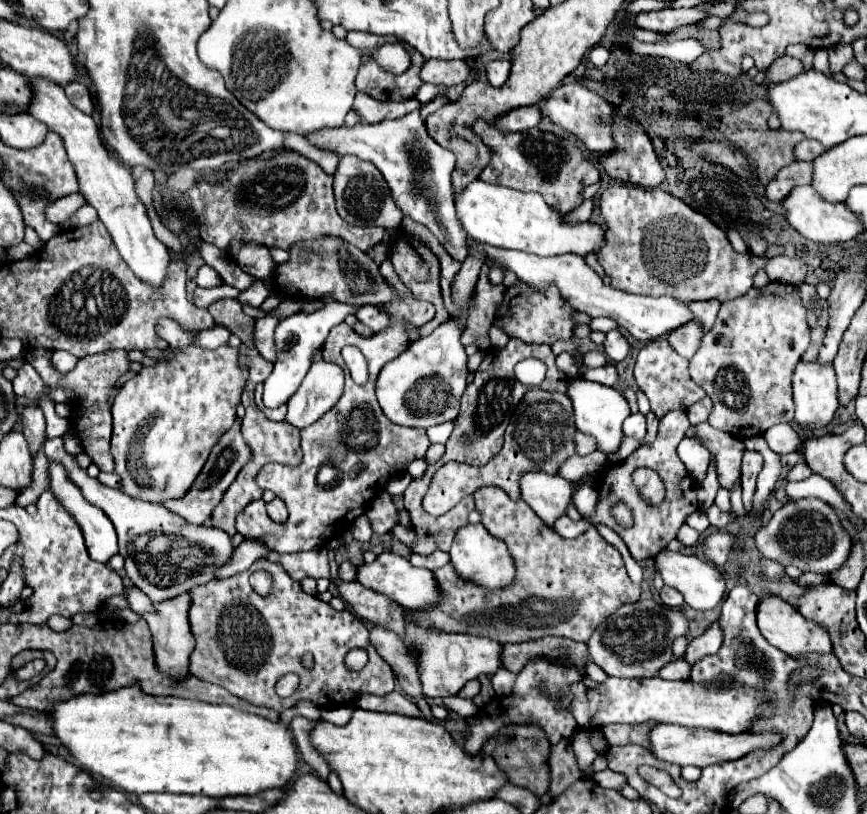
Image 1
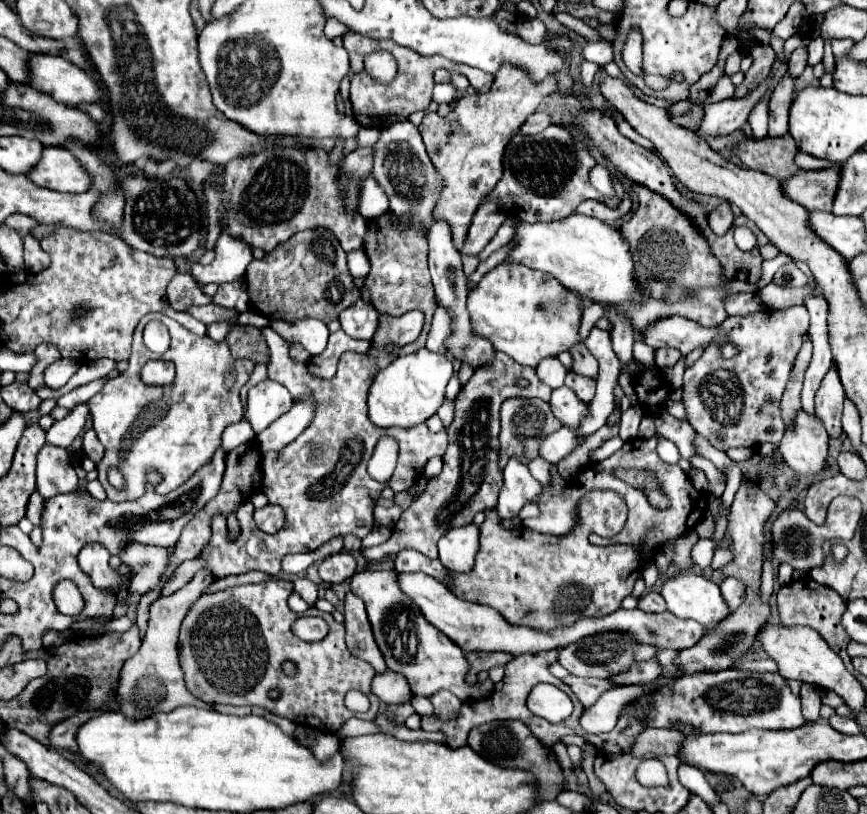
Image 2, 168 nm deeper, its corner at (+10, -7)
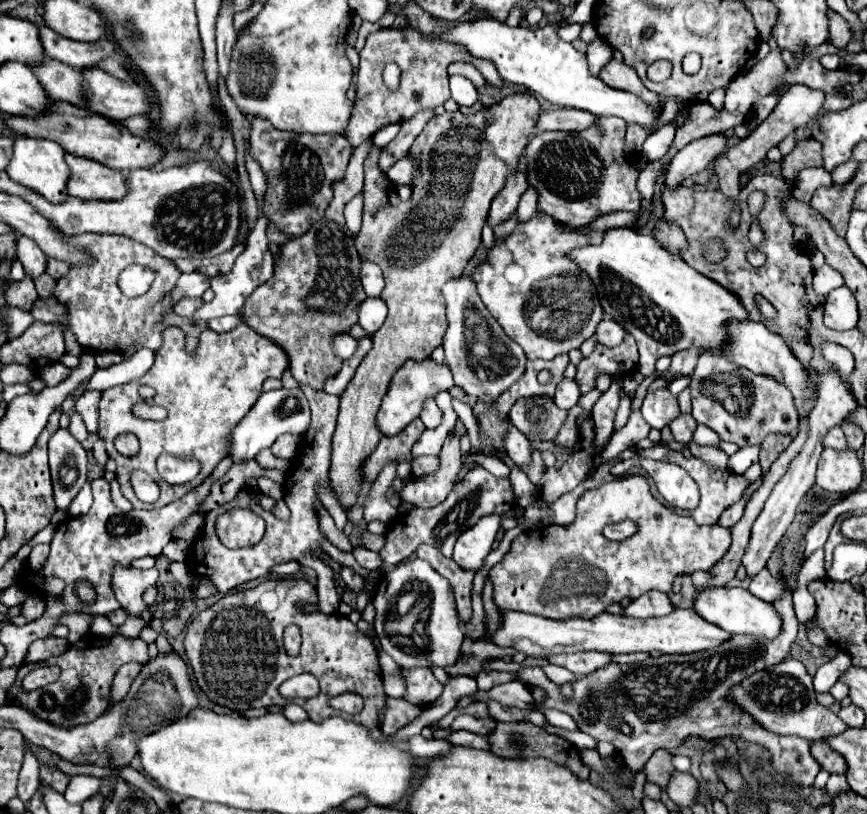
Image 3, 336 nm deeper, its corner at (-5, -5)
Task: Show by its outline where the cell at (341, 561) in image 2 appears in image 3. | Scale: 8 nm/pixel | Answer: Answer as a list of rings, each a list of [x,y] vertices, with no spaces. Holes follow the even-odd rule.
[[[354,547],[352,555],[358,561],[358,565],[364,567],[364,569],[380,569],[380,565],[384,563],[378,553],[374,553],[370,549],[364,549],[364,547]]]

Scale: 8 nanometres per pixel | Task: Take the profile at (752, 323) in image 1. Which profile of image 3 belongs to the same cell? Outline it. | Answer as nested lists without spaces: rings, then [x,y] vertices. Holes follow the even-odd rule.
[[[704,353],[692,373],[692,417],[738,447],[760,445],[770,433],[794,435],[798,413],[792,391],[768,375],[756,375],[718,355]]]

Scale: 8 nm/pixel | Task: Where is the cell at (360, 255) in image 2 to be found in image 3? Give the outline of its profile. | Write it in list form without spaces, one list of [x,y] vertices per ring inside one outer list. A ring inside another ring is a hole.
[[[368,297],[368,299],[360,305],[360,319],[358,319],[358,323],[362,325],[362,329],[364,329],[366,333],[374,335],[374,333],[382,327],[386,315],[388,315],[386,303],[384,303],[380,297]]]

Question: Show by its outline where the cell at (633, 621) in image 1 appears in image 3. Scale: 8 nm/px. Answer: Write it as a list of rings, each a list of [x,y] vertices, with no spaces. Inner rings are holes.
[[[584,651],[580,655],[552,655],[552,657],[548,657],[548,661],[552,665],[566,667],[576,677],[584,677],[584,675],[590,675],[596,669],[612,663],[612,653],[606,653],[606,651]]]

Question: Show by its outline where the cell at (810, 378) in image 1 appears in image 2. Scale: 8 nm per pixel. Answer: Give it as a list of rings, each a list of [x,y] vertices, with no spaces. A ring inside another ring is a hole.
[[[799,411],[795,427],[787,429],[779,449],[785,463],[797,475],[815,475],[825,467],[827,461],[827,441],[829,435],[817,415],[807,415]]]

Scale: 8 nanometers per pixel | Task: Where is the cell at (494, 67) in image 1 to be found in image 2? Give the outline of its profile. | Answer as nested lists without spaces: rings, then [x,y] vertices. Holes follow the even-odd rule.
[[[347,33],[343,35],[343,47],[347,51],[355,51],[359,55],[369,55],[373,51],[389,51],[395,61],[397,61],[397,75],[389,85],[383,85],[365,72],[352,75],[350,79],[349,100],[353,105],[353,117],[359,125],[363,127],[375,127],[375,129],[385,129],[385,125],[393,125],[397,121],[407,119],[411,113],[415,111],[425,111],[431,103],[431,93],[433,93],[433,71],[439,67],[445,69],[455,69],[459,73],[463,73],[471,87],[477,89],[477,93],[487,93],[491,89],[493,77],[481,69],[473,69],[469,65],[461,65],[455,61],[449,61],[441,55],[433,55],[433,57],[421,57],[419,53],[413,53],[413,49],[401,47],[395,41],[377,41],[377,39],[369,39],[369,37],[361,37],[359,33]]]

